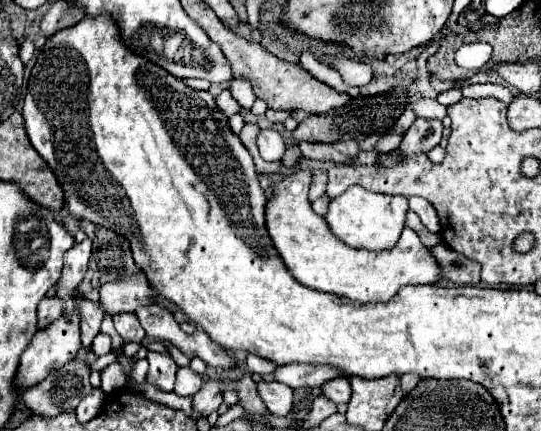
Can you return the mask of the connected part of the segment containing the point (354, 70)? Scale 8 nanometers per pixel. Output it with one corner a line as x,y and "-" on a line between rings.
325,58
323,62
325,64
331,64
335,70
339,70
343,82
349,84
349,86
361,88
361,86
369,84
371,78
373,78
371,68
367,64
357,62
357,60
355,62
349,62
349,60
341,60
341,58

